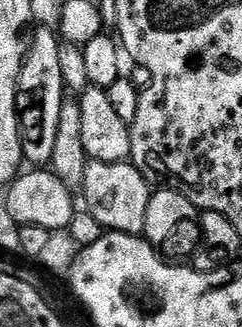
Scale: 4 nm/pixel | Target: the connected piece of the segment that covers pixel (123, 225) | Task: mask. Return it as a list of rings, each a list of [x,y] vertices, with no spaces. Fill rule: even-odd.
[[[88,161],[81,194],[87,197],[85,210],[96,218],[104,231],[142,235],[145,228],[145,212],[149,212],[152,193],[151,183],[145,180],[145,176],[141,176],[139,169],[132,166],[130,161]]]

